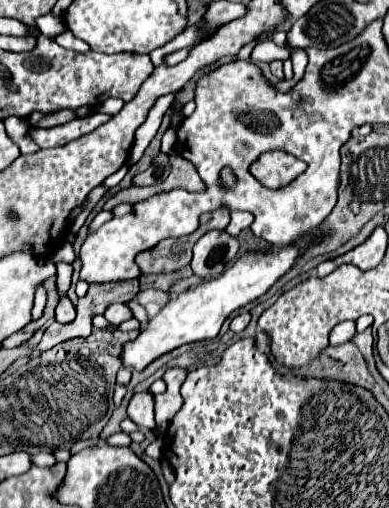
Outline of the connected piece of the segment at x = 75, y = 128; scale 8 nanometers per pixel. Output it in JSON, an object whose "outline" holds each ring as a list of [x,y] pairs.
{"outline":[[[91,112],[85,118],[75,118],[67,124],[61,126],[53,126],[53,128],[29,128],[29,136],[33,138],[33,142],[37,142],[37,146],[41,149],[55,148],[55,146],[63,146],[91,130],[95,130],[97,126],[105,124],[111,120],[109,114],[103,112]]]}

